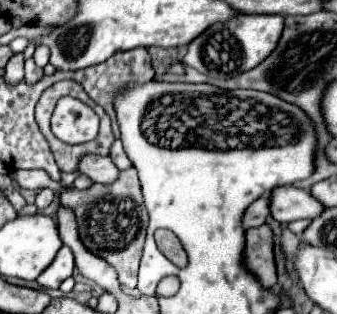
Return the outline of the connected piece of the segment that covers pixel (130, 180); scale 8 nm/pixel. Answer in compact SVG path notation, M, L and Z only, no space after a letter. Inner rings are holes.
M133 167L125 169L119 173L119 179L109 185L91 185L85 191L61 189L59 193L61 193L61 205L67 205L67 209L75 213L79 239L83 241L83 245L87 245L91 253L103 257L111 267L115 267L119 283L123 287L133 289L137 285L137 269L147 227L147 209L143 207L143 195L137 171Z

